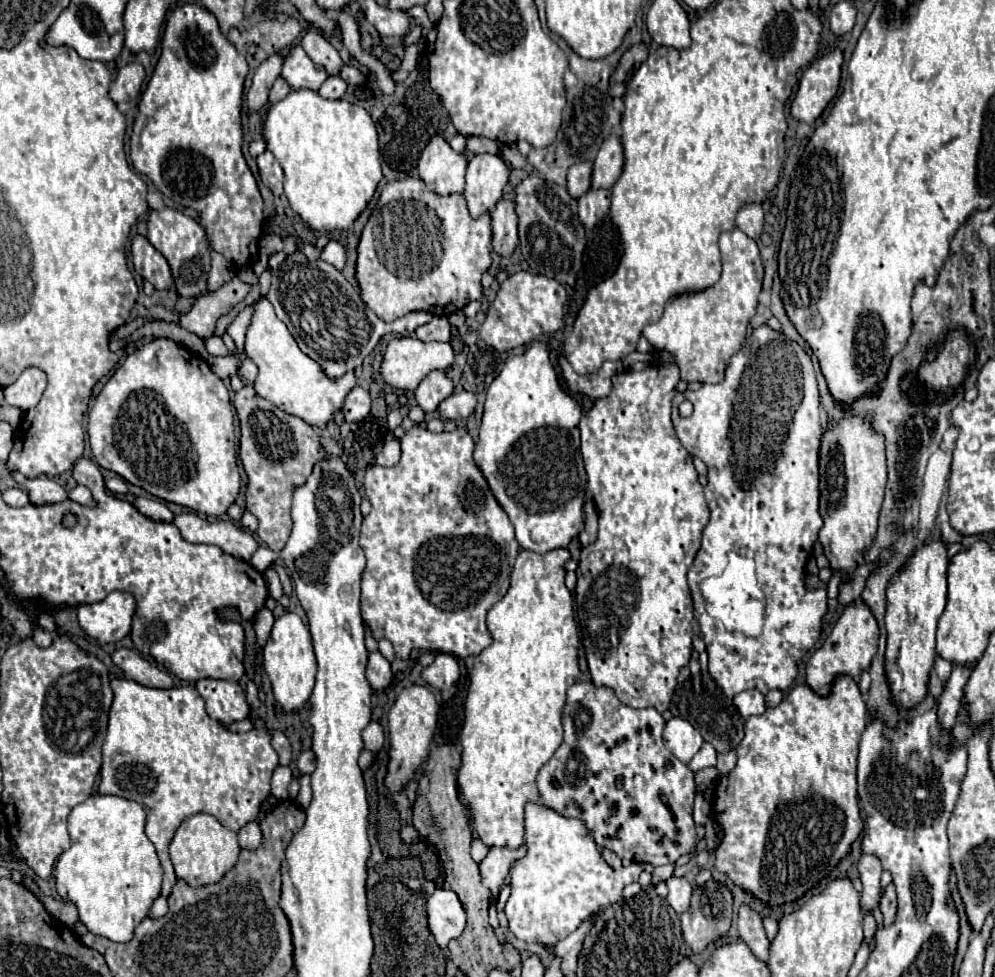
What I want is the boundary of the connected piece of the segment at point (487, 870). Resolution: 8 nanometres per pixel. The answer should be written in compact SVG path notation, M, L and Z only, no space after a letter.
M520 847L516 851L510 849L490 849L488 857L480 863L480 877L482 877L482 885L490 889L492 901L498 899L498 893L504 885L504 879L508 877L510 865L526 855L526 847Z

